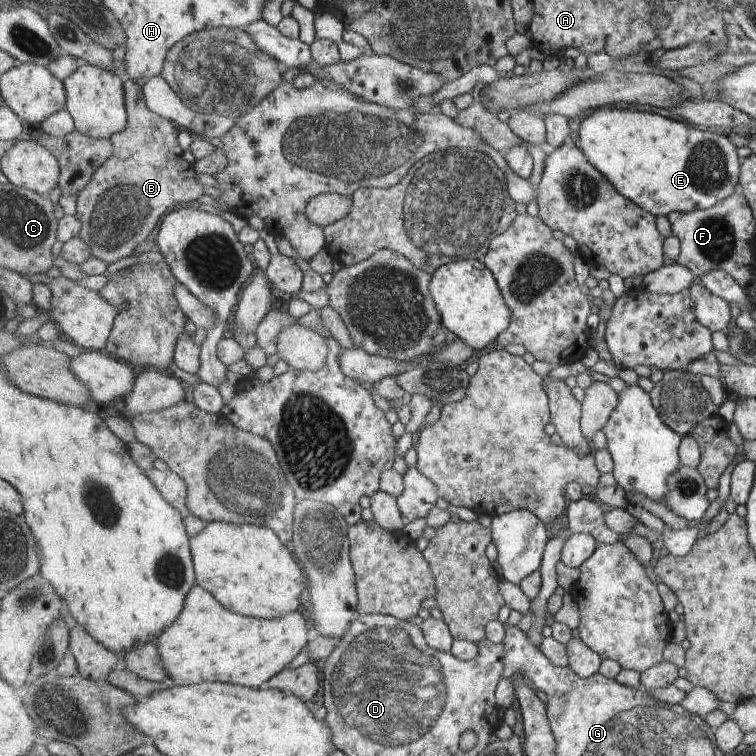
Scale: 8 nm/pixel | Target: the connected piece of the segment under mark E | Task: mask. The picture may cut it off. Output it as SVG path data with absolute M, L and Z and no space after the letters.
M603 107L595 108L593 114L581 120L578 136L580 147L584 150L585 156L589 159L589 162L592 162L593 166L596 166L597 170L600 170L621 194L633 200L633 202L636 202L639 206L644 207L645 210L649 210L649 212L655 216L668 217L673 212L686 213L697 209L713 208L713 206L717 205L717 202L725 200L725 198L731 196L731 194L735 194L735 192L740 189L739 174L741 174L742 158L737 154L735 144L733 144L731 140L728 140L726 135L716 134L713 130L697 130L697 128L689 126L687 122L679 122L679 120L673 120L653 112Z

